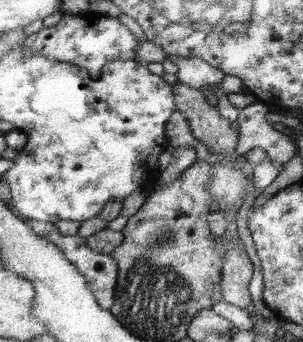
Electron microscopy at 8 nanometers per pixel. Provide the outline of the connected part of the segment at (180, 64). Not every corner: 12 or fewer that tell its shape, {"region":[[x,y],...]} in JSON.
{"region":[[170,55],[177,80],[194,89],[222,83],[222,70],[200,57]]}

